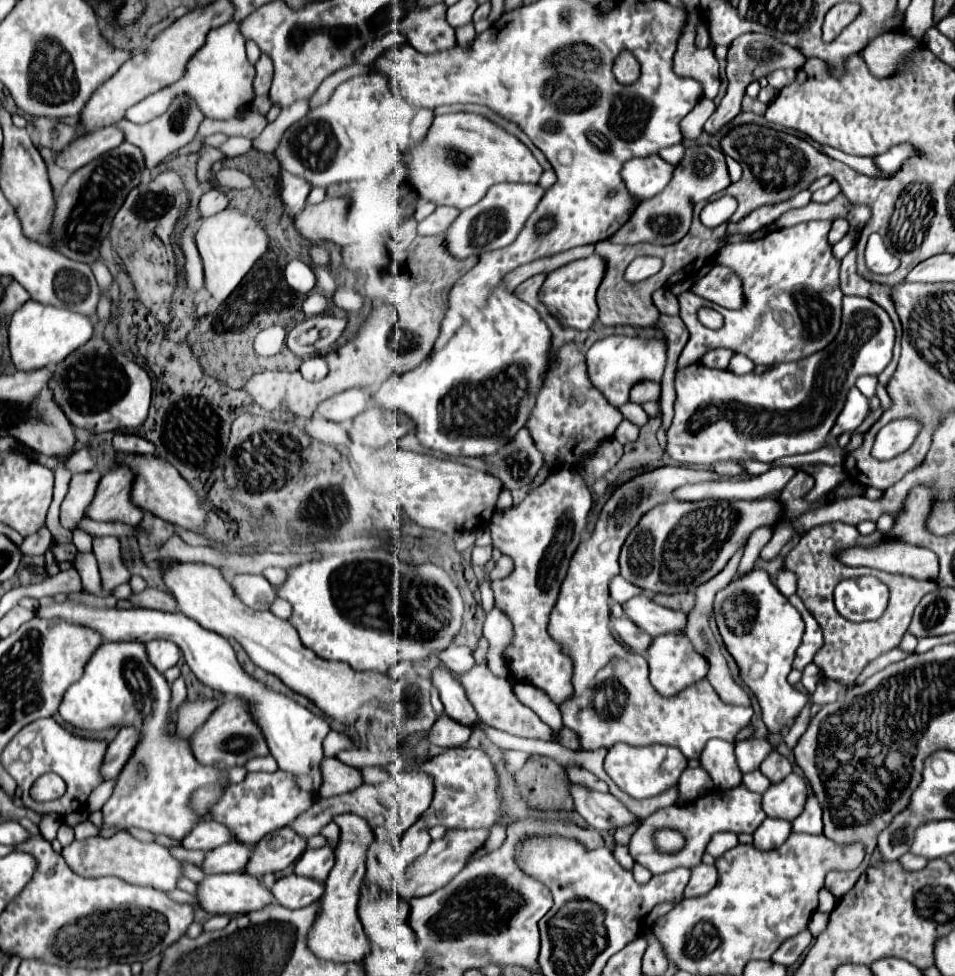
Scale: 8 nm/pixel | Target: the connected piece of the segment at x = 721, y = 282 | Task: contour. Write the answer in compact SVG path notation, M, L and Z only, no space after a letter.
M714 265L704 277L700 277L692 287L692 293L696 293L702 299L708 299L720 307L726 309L742 309L744 305L744 293L742 293L742 281L738 275L722 265Z

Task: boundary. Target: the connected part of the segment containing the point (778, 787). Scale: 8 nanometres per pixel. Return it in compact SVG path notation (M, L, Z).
M790 773L780 783L768 787L768 791L762 795L762 809L768 817L792 821L804 809L806 797L808 793L804 779L796 773Z

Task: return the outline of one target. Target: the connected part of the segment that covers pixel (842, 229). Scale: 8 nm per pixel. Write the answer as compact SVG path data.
M834 221L832 223L832 229L830 229L830 233L828 233L828 243L830 245L836 245L844 235L848 233L848 223L846 221Z

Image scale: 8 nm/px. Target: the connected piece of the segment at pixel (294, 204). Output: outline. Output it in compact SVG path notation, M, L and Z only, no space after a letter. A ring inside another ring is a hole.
M282 171L282 195L280 195L280 199L282 199L286 213L290 217L296 217L304 209L310 189L312 187L308 181L304 181L292 173Z

